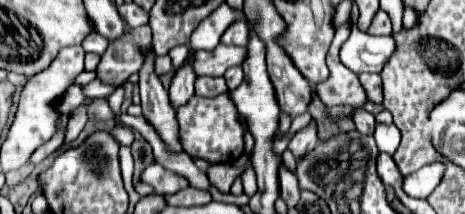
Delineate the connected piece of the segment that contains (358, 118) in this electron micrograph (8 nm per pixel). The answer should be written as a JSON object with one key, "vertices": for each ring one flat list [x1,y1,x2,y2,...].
{"vertices":[[357,108,355,114,353,114,353,122,355,122,357,132,361,132,363,136,373,134,373,128,375,128,375,116,373,116,371,112,365,112,363,108]]}

